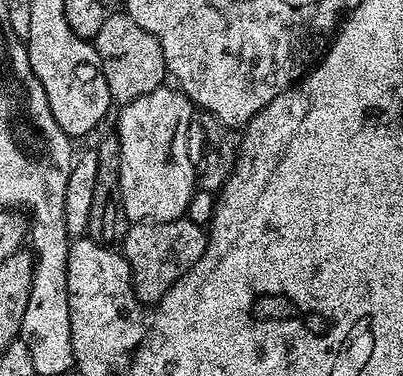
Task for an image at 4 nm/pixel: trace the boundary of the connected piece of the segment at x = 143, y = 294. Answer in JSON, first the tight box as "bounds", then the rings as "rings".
{"bounds":[120,218,207,305],"rings":[[[188,218],[167,223],[135,223],[127,226],[120,250],[130,266],[130,280],[139,304],[157,305],[185,271],[190,271],[206,248],[207,232]]]}

